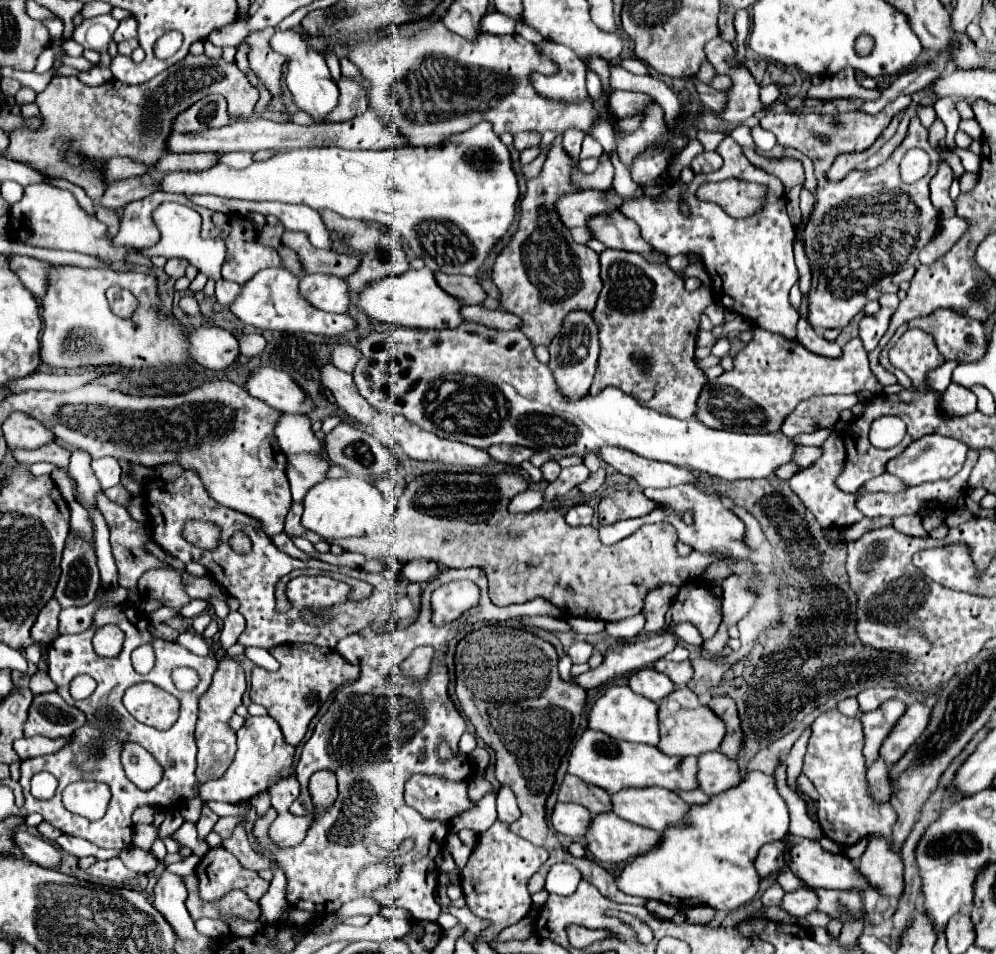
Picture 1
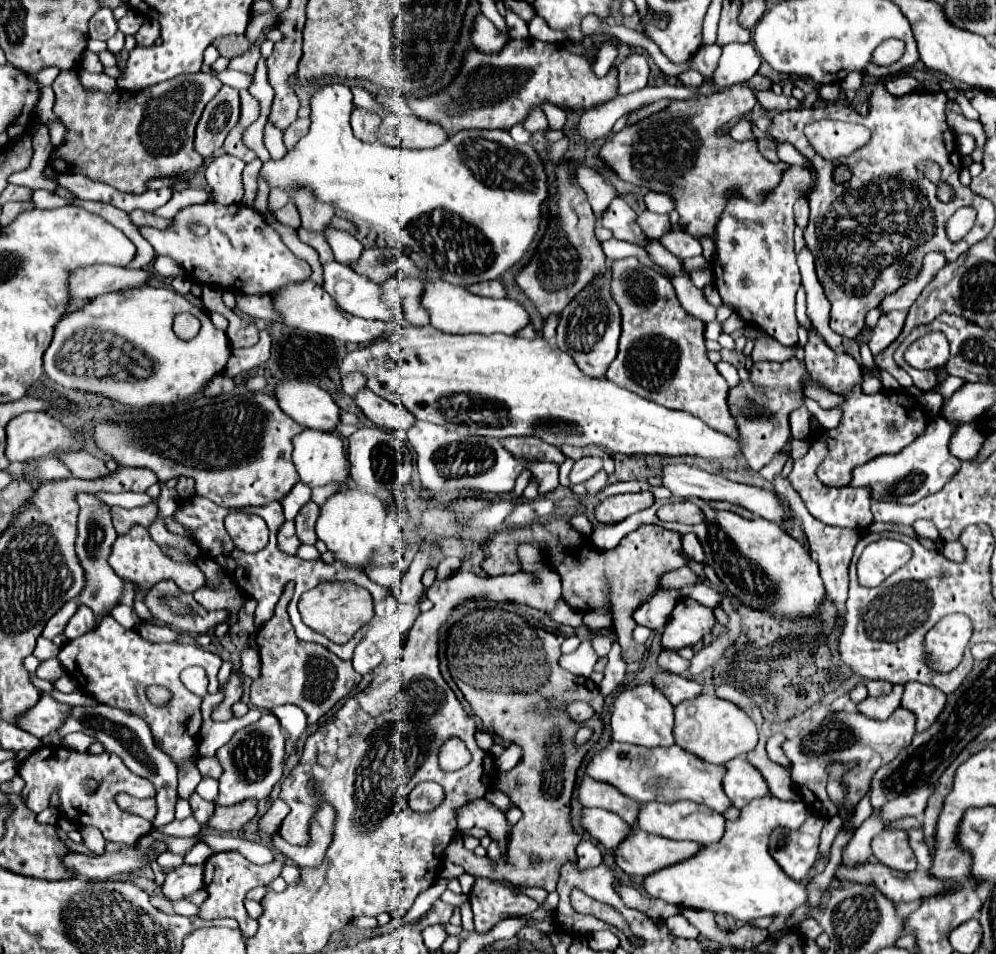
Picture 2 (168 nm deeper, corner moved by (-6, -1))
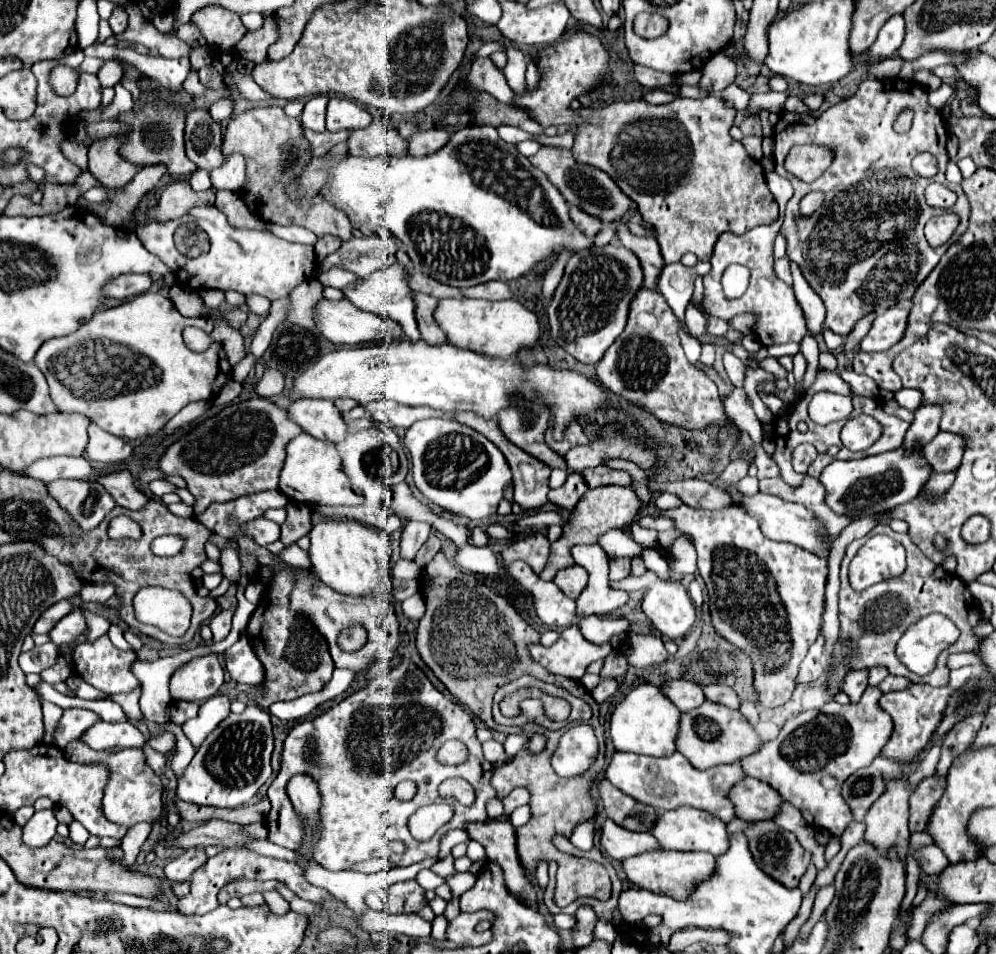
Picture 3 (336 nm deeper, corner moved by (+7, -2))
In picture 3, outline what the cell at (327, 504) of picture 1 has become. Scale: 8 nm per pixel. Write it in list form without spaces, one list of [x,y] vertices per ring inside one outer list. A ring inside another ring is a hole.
[[[323,519],[311,529],[309,559],[319,579],[343,595],[387,595],[391,589],[391,547],[383,533],[363,523],[337,519]]]

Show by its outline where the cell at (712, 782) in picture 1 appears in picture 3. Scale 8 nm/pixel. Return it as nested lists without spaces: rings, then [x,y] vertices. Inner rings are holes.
[[[747,777],[737,787],[733,787],[731,799],[737,817],[753,823],[773,819],[773,815],[777,815],[779,807],[785,803],[785,799],[777,791],[773,791],[773,787],[753,777]]]

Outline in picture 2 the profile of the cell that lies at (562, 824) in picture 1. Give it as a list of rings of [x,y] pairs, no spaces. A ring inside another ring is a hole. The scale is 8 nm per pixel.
[[[584,808],[580,816],[580,826],[608,850],[612,850],[612,846],[618,846],[618,842],[626,838],[628,830],[632,830],[632,826],[622,822],[618,814],[602,808]]]

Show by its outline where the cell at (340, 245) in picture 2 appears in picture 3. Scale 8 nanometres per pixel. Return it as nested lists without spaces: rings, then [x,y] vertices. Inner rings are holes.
[[[333,267],[329,271],[323,271],[319,275],[319,281],[327,287],[335,287],[335,289],[345,289],[349,283],[355,283],[357,281],[357,275],[351,273],[351,271],[343,271],[339,267]]]

